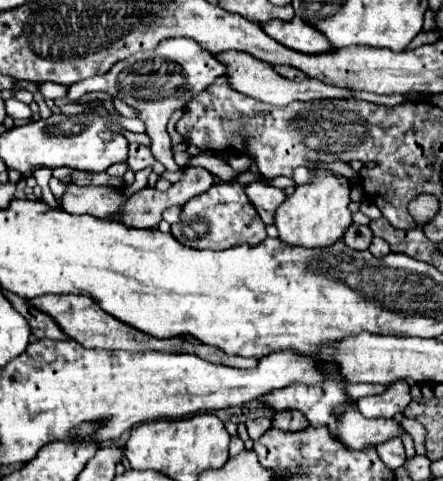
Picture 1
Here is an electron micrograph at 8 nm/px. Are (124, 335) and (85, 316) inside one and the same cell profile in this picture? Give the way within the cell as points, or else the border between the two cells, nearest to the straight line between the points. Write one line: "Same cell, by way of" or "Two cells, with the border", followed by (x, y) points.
Same cell, by way of (119, 334)

